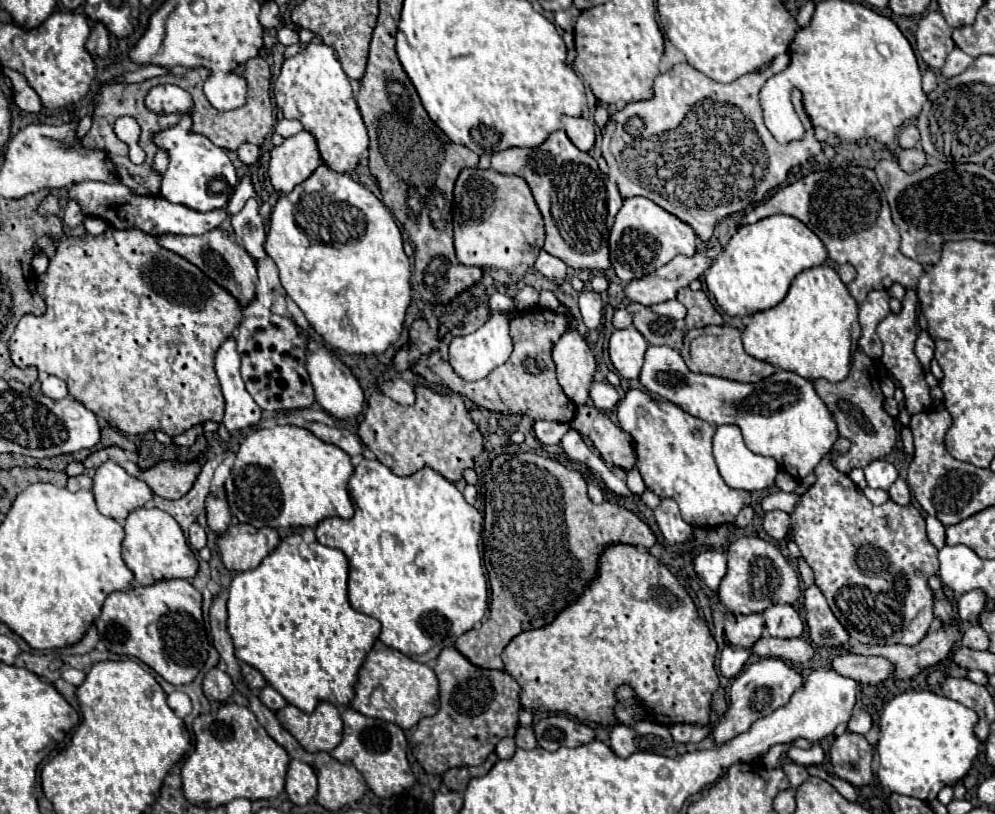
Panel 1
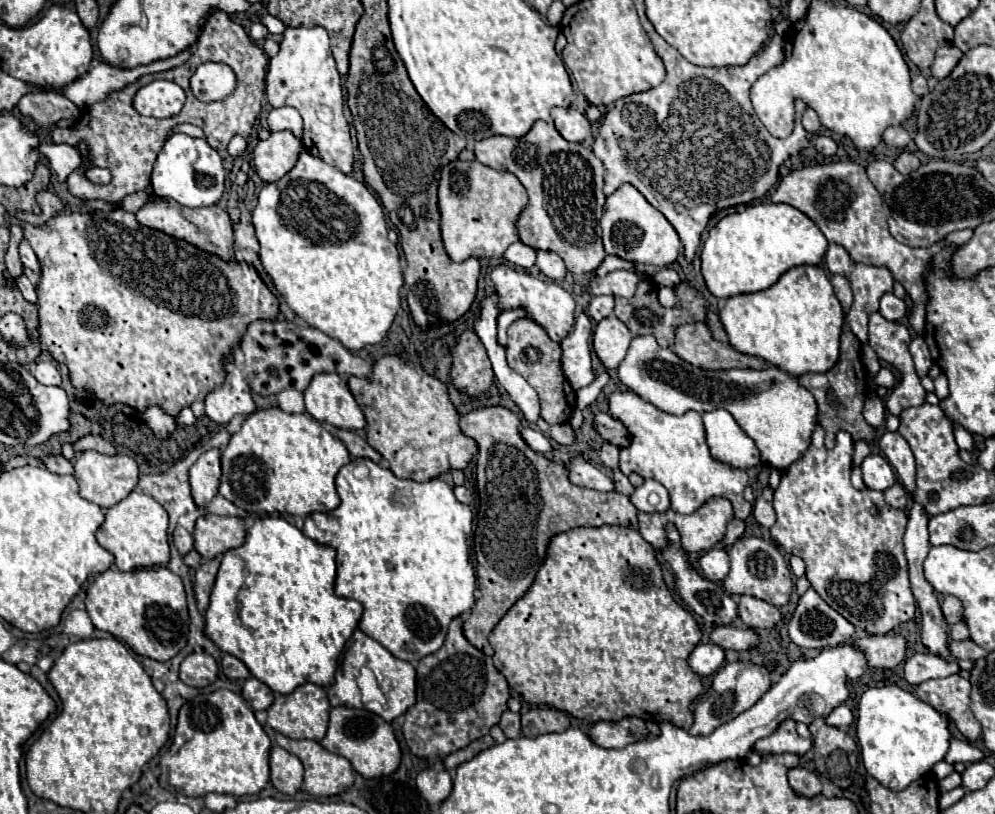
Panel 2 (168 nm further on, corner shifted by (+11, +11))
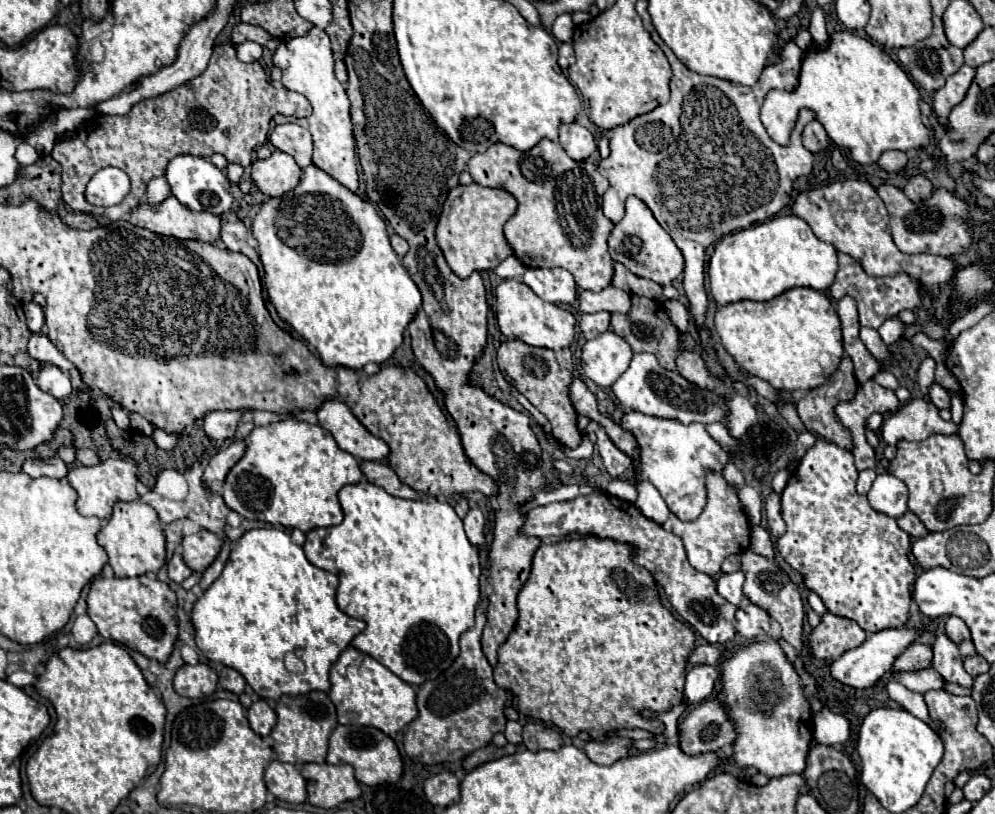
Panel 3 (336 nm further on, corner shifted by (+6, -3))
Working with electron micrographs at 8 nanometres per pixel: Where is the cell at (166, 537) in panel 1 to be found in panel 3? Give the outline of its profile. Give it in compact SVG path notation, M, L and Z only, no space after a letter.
M139 500L117 502L107 526L99 530L97 542L101 548L105 548L109 566L119 578L135 578L147 572L157 574L165 564L165 532L161 528L159 516L149 504L143 504Z

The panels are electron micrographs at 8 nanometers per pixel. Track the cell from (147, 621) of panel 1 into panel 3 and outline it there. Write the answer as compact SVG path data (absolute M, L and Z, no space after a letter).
M143 575L135 578L95 578L87 596L87 614L95 622L99 634L119 642L149 660L165 664L173 652L179 636L177 626L177 596L175 592L154 577Z

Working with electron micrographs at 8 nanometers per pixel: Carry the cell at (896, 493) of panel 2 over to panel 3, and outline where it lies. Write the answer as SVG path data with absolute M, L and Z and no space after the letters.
M907 510L903 516L899 516L897 524L901 530L905 530L909 536L915 536L915 538L921 538L927 534L927 528L921 524L921 520L911 510Z

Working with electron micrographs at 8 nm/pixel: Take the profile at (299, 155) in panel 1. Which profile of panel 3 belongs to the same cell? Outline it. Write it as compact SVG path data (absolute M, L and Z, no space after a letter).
M275 150L265 160L255 160L253 164L253 184L265 196L283 196L299 184L301 168L295 158L287 152Z

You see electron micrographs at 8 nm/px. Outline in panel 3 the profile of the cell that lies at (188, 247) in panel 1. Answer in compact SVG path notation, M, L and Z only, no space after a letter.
M173 196L161 202L157 208L145 204L131 212L129 222L139 228L147 228L161 236L175 236L179 240L203 240L217 244L221 240L221 222L215 214L195 214L183 208Z

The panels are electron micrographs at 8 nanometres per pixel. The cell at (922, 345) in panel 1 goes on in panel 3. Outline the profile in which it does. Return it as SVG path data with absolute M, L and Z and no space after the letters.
M933 382L929 386L929 398L937 408L949 408L949 394L943 386L939 386L937 382Z

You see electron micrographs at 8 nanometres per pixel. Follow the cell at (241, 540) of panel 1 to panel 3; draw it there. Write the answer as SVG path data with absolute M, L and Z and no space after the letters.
M201 530L183 538L183 558L191 570L203 572L221 552L221 546L221 536L209 530Z

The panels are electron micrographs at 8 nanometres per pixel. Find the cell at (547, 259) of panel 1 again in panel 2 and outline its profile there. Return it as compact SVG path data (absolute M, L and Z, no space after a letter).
M514 242L508 246L508 250L504 252L504 260L508 260L514 266L522 266L522 268L532 268L536 262L536 250L526 246L524 242Z

